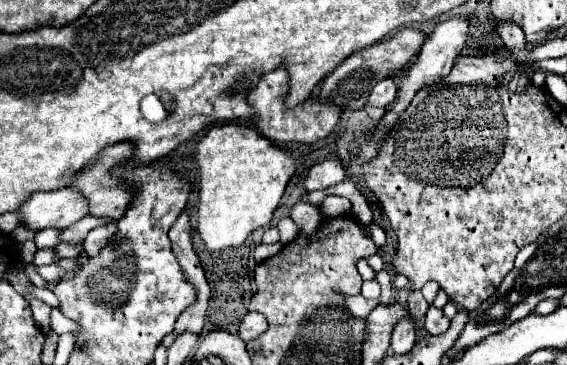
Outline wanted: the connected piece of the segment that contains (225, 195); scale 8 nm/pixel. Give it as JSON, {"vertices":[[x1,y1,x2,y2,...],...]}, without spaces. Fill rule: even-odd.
{"vertices":[[236,123,212,127,196,149,194,167,200,183,198,233,210,251,240,247,254,229,270,225,288,181,296,173,296,161,254,127]]}

